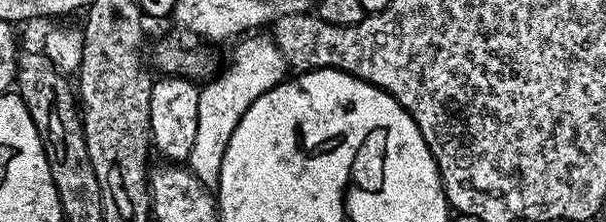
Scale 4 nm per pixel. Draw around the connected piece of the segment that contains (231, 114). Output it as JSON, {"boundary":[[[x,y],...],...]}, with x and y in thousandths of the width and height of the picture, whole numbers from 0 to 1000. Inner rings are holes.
{"boundary":[[[404,167],[396,180],[398,216],[384,248],[384,306],[370,338],[360,333],[343,360],[332,392],[328,437],[328,604],[322,617],[322,671],[315,671],[309,748],[335,833],[347,851],[356,847],[358,820],[365,806],[365,748],[368,743],[368,698],[375,671],[375,635],[381,635],[381,599],[388,599],[388,563],[408,509],[411,477],[422,455],[434,419],[441,419],[459,374],[465,369],[474,338],[474,288],[460,221],[450,198],[449,171],[417,176],[424,167]]]}

